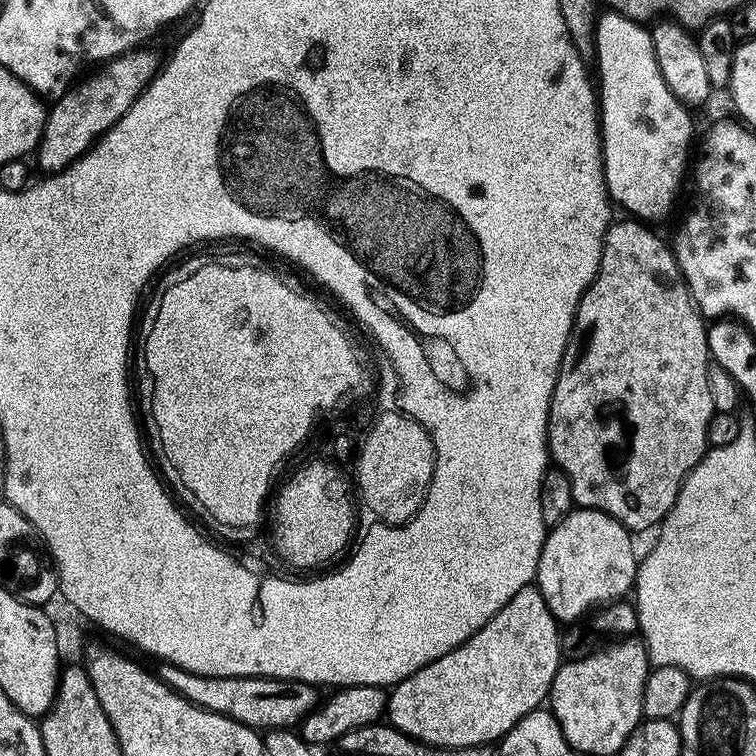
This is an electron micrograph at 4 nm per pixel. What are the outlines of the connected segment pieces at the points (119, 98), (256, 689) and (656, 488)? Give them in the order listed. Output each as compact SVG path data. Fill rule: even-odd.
M137 50L119 56L101 71L104 72L101 76L77 83L51 105L44 141L38 149L40 168L44 174L64 172L75 160L81 160L98 143L100 137L106 135L115 124L119 124L132 109L132 104L146 91L162 68L162 60L148 51L152 50Z
M164 664L161 669L158 675L164 684L175 690L179 696L185 696L194 706L210 710L214 714L225 716L264 734L278 728L295 729L322 703L321 689L314 684L303 684L293 680L262 680L254 677L200 677L176 668L173 664Z
M635 218L617 219L610 227L604 239L604 253L600 263L600 273L596 281L588 288L588 293L582 298L580 309L576 315L576 325L572 331L572 341L564 355L564 365L560 368L560 377L552 395L552 409L549 414L548 450L551 459L564 471L568 484L572 487L572 496L577 500L580 508L593 508L595 512L604 512L612 516L621 526L633 534L659 529L672 512L678 502L678 494L682 490L689 474L696 469L710 451L709 429L717 415L716 400L712 397L712 380L708 377L710 353L708 350L708 324L701 315L692 295L688 283L676 262L675 251L660 236L651 232L647 223ZM664 436L664 460L656 460L651 464L648 460L632 460L635 452L640 452L644 444L652 448Z

